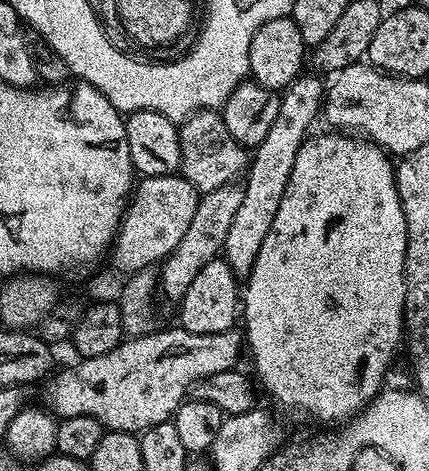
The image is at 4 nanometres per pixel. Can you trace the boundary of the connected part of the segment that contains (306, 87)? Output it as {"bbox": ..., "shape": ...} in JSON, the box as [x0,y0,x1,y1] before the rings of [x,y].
{"bbox":[223,75,327,279],"shape":[[[302,75],[280,94],[275,123],[271,124],[267,137],[252,150],[243,177],[243,203],[231,222],[223,250],[224,261],[239,279],[248,278],[255,267],[255,259],[259,259],[259,247],[263,247],[263,239],[267,239],[267,231],[271,231],[271,223],[275,223],[279,203],[283,203],[283,191],[287,191],[287,179],[291,179],[295,155],[299,155],[299,147],[310,136],[309,124],[316,117],[318,120],[322,112],[327,85],[324,80],[320,81],[320,76],[317,77]]]}

